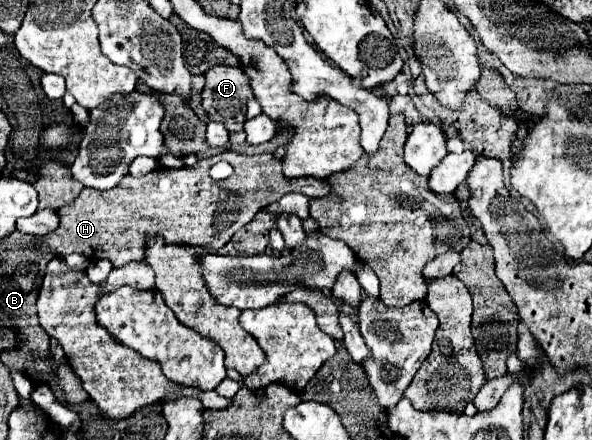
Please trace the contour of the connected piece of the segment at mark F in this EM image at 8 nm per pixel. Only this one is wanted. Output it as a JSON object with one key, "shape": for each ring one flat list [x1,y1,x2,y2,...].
{"shape":[[229,66,209,68,201,98,211,120,221,122,229,132,243,130,247,100,253,98,243,70]]}

